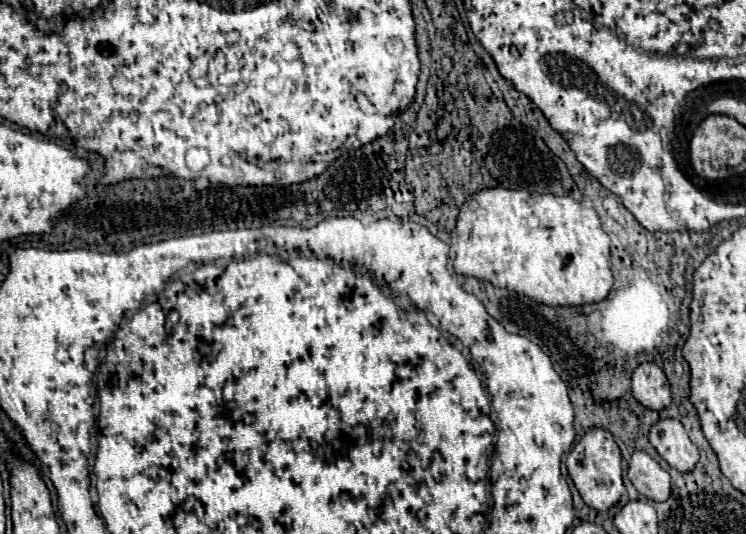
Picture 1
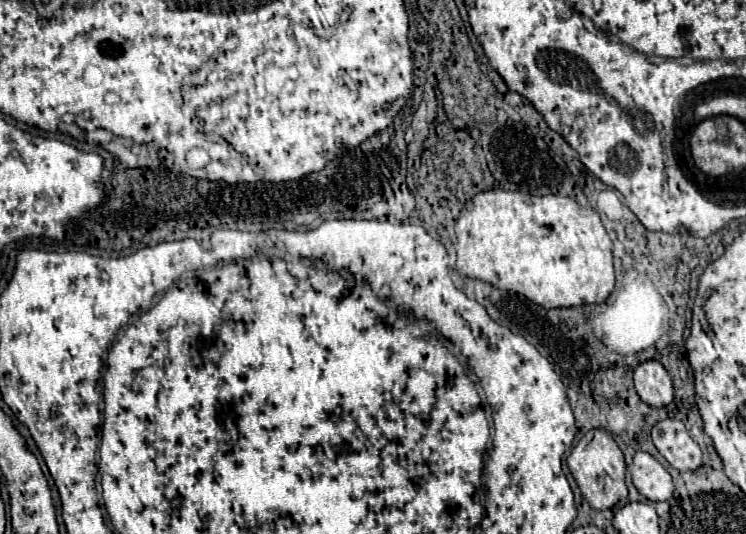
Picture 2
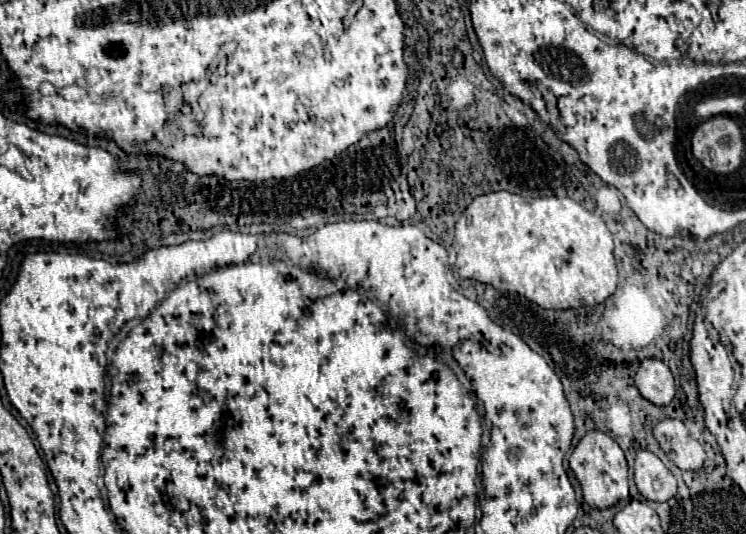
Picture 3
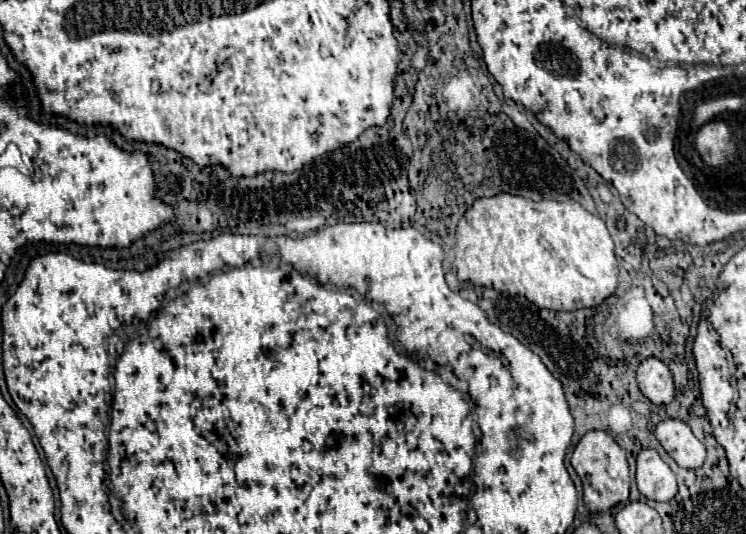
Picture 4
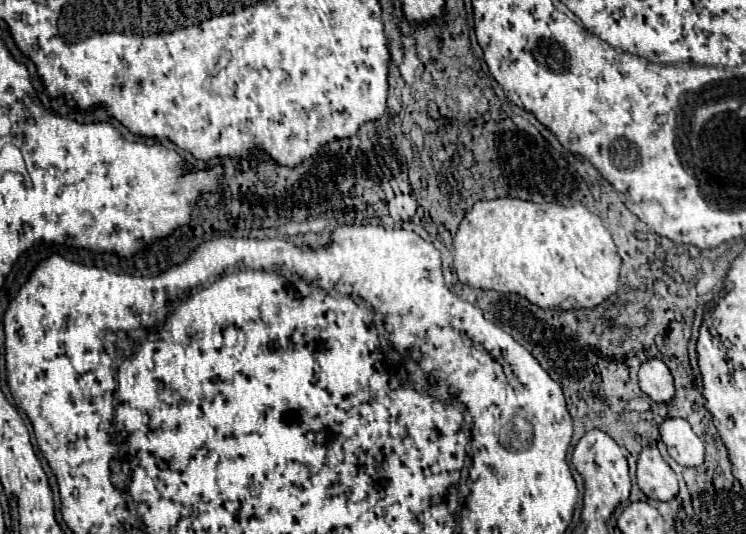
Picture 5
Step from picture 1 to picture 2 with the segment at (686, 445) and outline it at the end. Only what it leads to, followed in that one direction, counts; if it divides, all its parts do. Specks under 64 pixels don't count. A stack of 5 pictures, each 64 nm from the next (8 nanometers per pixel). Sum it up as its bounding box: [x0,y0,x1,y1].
[652,418,702,472]

